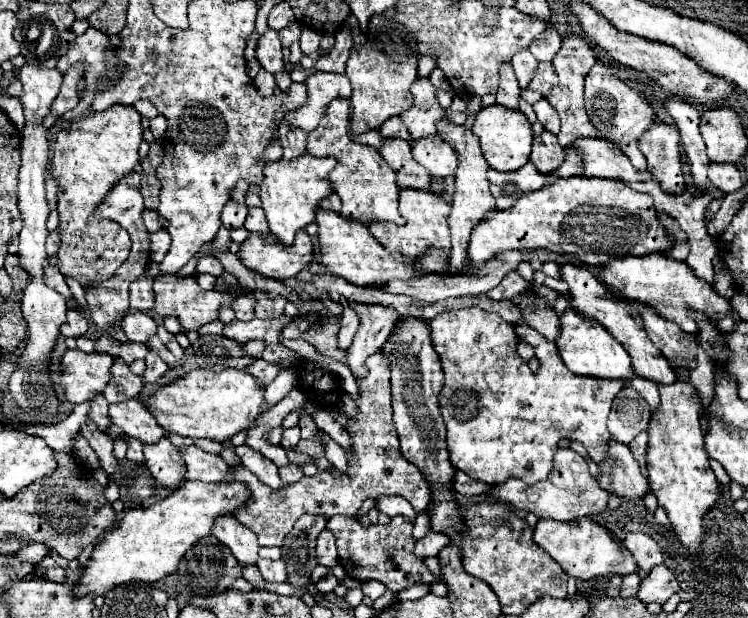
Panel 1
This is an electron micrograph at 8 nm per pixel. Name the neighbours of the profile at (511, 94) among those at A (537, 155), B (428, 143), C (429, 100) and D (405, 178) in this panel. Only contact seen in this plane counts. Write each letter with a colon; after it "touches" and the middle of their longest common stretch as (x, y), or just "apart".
A: apart
B: apart
C: apart
D: apart

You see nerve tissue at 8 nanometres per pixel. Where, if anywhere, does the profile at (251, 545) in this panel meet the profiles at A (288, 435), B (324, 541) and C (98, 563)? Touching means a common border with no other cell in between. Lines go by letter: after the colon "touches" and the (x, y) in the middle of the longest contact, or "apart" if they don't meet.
A: apart
B: apart
C: touches (216, 517)

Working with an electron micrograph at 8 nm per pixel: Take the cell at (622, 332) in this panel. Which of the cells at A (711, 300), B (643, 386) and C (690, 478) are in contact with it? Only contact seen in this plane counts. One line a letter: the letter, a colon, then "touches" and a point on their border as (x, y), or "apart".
A: touches (602, 282)
B: touches (646, 378)
C: touches (673, 381)

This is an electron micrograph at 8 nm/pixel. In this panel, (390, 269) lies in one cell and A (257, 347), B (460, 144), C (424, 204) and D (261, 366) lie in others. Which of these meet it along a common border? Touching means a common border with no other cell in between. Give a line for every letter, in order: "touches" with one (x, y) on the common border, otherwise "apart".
A: apart
B: touches (448, 263)
C: touches (397, 254)
D: apart

